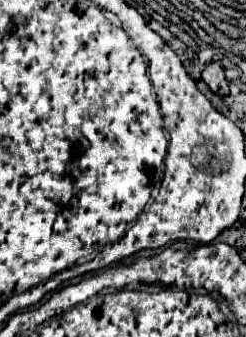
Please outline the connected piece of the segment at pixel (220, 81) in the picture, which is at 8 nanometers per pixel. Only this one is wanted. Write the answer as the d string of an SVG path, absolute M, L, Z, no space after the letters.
M220 62L206 64L202 70L202 80L210 86L214 94L220 94L220 96L228 94L228 80L224 76L224 68L220 66Z

